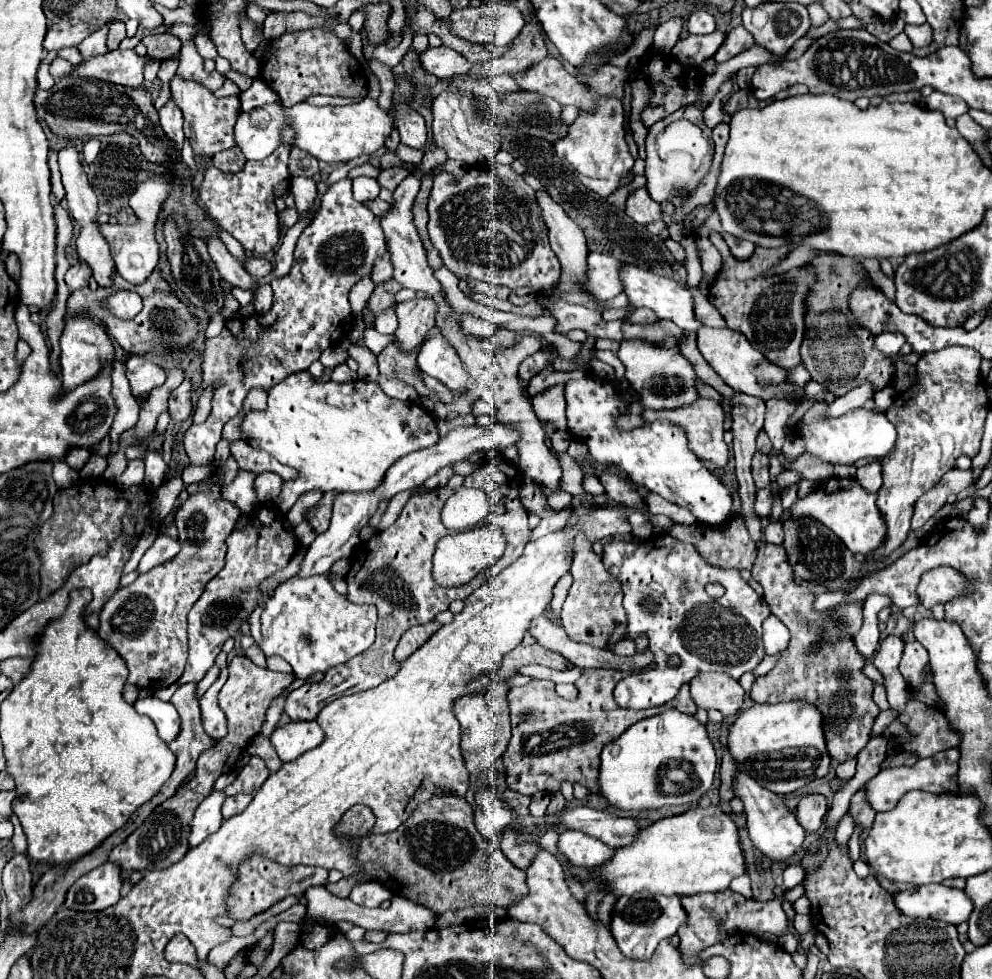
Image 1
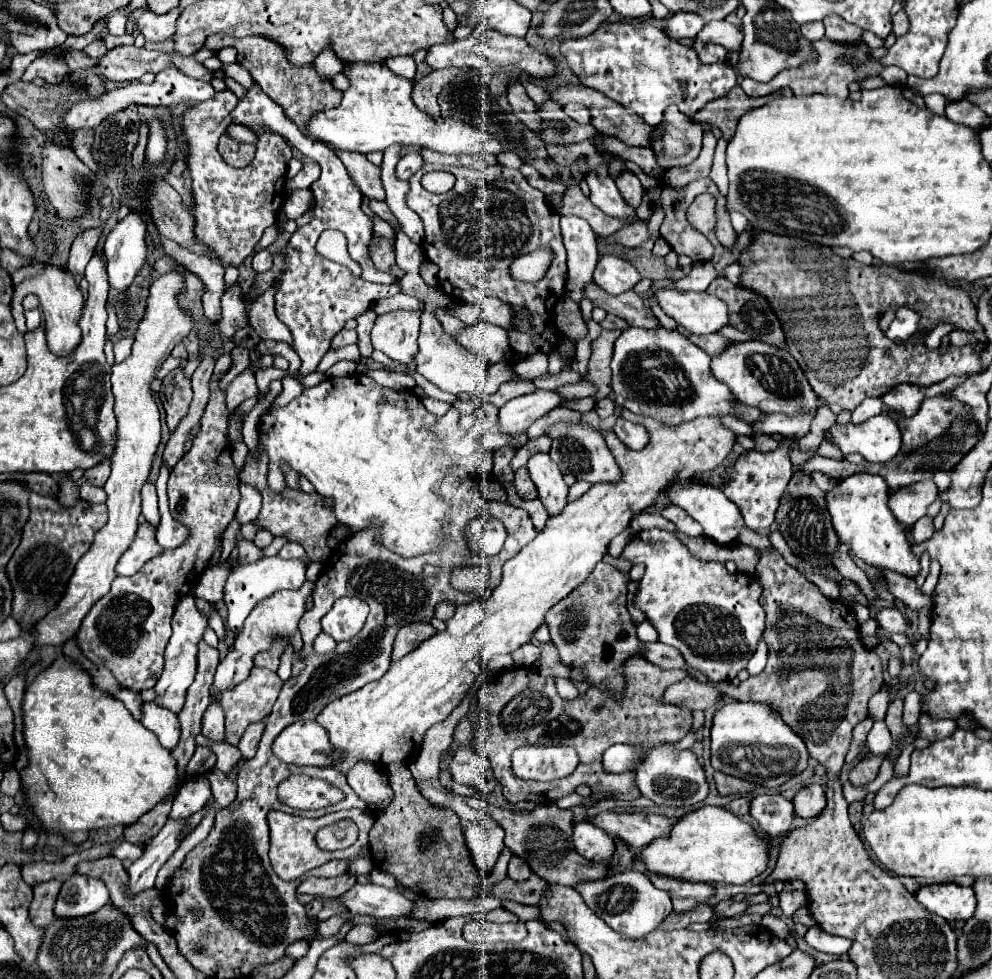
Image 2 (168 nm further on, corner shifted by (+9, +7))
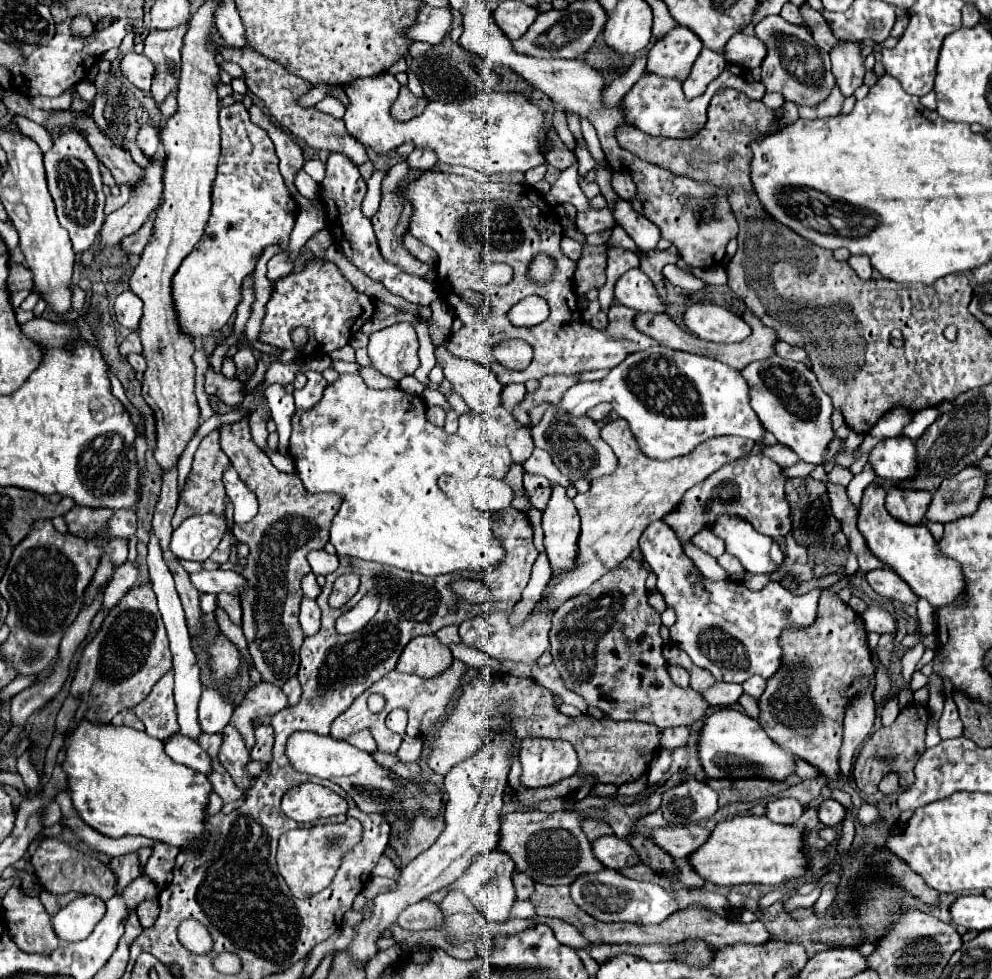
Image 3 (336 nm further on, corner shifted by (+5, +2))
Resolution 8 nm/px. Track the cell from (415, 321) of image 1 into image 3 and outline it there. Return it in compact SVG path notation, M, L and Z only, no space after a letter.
M394 323L372 333L368 343L368 357L380 373L396 381L406 375L412 375L420 367L414 325Z

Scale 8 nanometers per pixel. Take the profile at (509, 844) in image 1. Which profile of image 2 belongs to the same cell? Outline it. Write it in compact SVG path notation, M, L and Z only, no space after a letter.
M512 856L508 862L508 876L512 880L528 880L532 876L532 870L528 868L528 864L522 858Z

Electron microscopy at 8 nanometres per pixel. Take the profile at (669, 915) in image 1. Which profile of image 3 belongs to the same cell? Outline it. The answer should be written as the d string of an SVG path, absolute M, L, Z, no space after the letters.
M604 869L598 873L586 873L578 877L570 885L572 899L576 905L600 921L620 921L620 923L636 923L636 925L656 925L664 921L678 909L678 901L666 889L654 883L634 881L620 875L614 869Z

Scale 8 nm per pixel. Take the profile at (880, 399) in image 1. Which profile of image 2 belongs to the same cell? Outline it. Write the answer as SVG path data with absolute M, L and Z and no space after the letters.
M866 398L866 400L852 412L850 422L852 422L852 424L862 424L862 422L866 422L868 418L878 416L878 414L882 414L882 400L880 400L880 398Z

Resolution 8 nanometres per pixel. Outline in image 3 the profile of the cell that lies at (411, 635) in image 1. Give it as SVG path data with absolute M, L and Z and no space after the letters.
M420 635L404 647L396 669L402 673L416 673L420 677L434 677L448 669L450 663L452 653L438 641L438 637Z

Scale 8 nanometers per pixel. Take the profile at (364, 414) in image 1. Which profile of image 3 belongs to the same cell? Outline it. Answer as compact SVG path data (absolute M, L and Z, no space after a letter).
M340 375L336 383L326 387L320 403L294 413L289 453L308 493L336 493L342 497L330 535L338 555L352 555L432 577L456 571L494 571L504 549L490 521L480 513L458 509L438 487L440 475L454 477L470 467L468 457L458 447L464 445L456 435L448 435L444 427L436 427L426 419L426 405L420 395L416 405L416 395L398 387L376 391L360 375Z

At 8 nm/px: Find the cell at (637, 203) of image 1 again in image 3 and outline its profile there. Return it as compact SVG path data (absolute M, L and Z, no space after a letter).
M614 173L612 175L612 189L626 201L632 201L636 195L636 185L632 181L632 177L624 175L624 173Z

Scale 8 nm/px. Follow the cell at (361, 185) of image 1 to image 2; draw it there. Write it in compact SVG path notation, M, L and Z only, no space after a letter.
M370 200L370 208L382 218L382 220L386 220L390 226L392 226L392 230L400 230L400 222L392 216L392 212L390 212L390 208L386 206L386 202L376 202L376 200Z

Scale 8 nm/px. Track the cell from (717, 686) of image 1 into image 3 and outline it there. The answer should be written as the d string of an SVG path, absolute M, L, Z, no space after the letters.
M626 559L626 565L608 571L600 581L596 581L590 589L590 595L568 599L552 617L550 653L564 683L572 691L582 695L590 707L598 707L606 717L612 717L616 721L646 721L658 725L660 729L692 725L706 715L706 709L710 705L698 691L680 689L670 681L662 657L662 639L658 633L662 621L660 613L648 605L648 591L644 587L646 577L648 571L638 561Z

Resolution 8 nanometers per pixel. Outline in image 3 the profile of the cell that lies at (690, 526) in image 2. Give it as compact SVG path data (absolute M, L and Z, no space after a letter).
M704 529L704 531L696 533L692 543L696 543L702 551L706 551L712 557L720 557L724 553L724 543L720 543L710 529Z

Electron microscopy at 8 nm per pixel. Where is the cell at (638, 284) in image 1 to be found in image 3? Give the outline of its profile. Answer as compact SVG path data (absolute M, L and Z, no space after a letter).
M710 301L688 305L684 311L684 325L696 337L714 343L736 343L752 331L742 317Z

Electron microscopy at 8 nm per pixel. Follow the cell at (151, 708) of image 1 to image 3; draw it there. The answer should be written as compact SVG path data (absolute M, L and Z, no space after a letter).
M174 733L168 739L164 739L164 749L176 763L182 763L204 775L208 775L212 771L208 755L204 753L204 749L200 749L198 741L190 739L182 733Z

